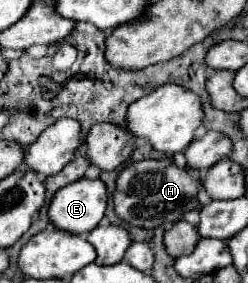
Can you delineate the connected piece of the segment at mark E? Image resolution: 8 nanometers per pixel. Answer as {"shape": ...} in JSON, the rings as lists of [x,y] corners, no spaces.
{"shape":[[[81,177],[61,187],[51,205],[49,219],[57,229],[87,235],[99,225],[107,209],[107,187],[101,179]]]}

